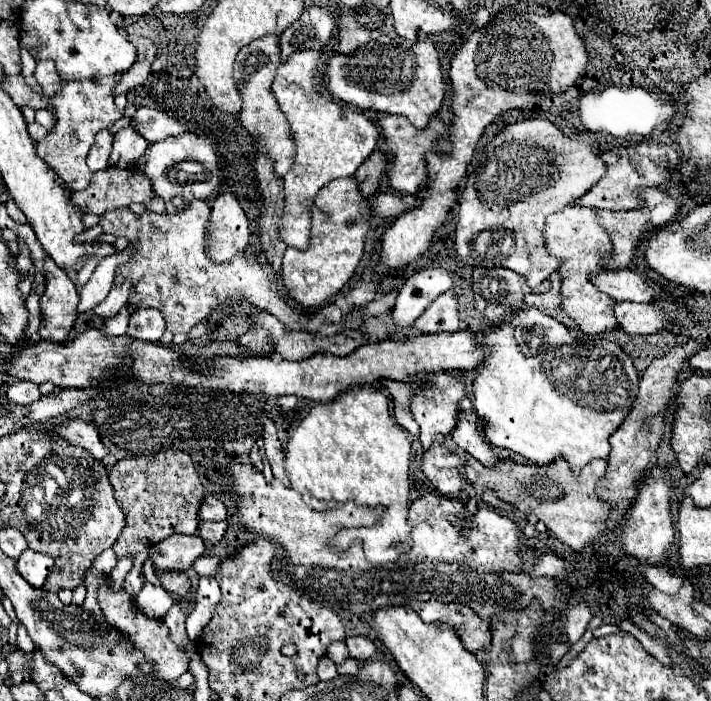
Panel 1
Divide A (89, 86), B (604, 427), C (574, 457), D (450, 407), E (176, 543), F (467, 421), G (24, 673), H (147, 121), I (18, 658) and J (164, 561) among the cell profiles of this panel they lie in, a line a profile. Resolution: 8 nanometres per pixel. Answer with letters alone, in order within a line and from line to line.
A
B C
D
E J
F
G I
H

